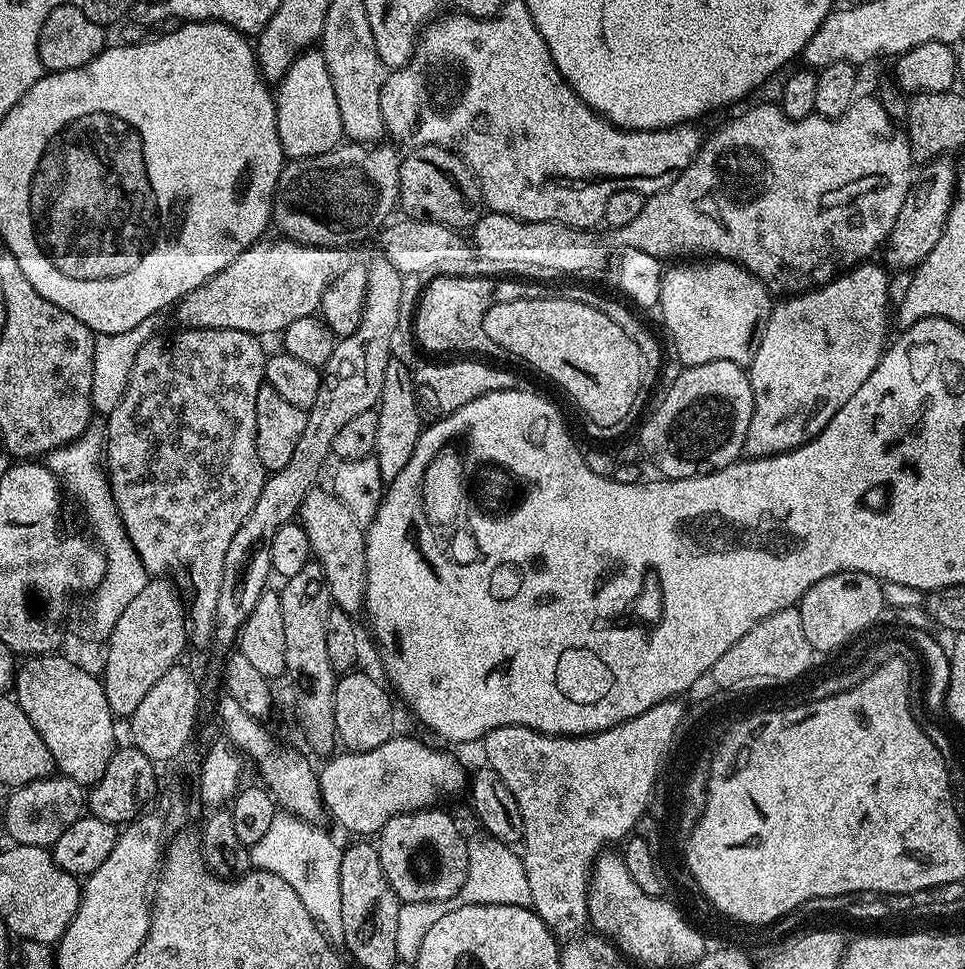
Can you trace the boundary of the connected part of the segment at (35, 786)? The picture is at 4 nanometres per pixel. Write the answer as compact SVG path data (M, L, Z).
M53 774L38 782L30 782L7 793L8 806L4 810L4 828L12 844L25 844L51 849L53 844L78 822L86 812L85 785L63 774Z

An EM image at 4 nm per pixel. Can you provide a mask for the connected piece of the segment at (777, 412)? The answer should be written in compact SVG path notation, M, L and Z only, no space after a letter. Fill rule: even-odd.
M861 262L855 268L829 280L828 283L801 292L798 296L781 299L773 307L770 318L766 322L766 330L762 334L762 342L758 346L758 354L754 354L754 362L747 369L748 381L754 394L754 414L750 418L750 430L746 430L746 438L744 439L744 452L749 457L777 456L779 452L789 452L795 448L801 448L804 441L822 434L822 430L828 425L830 418L834 418L834 414L838 410L842 410L842 406L846 406L846 402L850 402L850 398L854 398L858 386L862 386L862 382L866 382L866 378L870 378L870 374L874 374L874 366L878 366L878 362L883 358L885 347L890 340L890 335L888 336L890 308L888 312L887 274L889 275L889 273L880 264L881 269L878 265L872 263Z

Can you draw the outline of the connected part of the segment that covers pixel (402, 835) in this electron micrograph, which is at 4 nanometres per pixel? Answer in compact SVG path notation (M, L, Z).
M431 806L423 811L402 813L390 818L378 833L382 870L386 870L396 897L405 904L455 901L462 882L466 882L468 840L446 813L436 810Z

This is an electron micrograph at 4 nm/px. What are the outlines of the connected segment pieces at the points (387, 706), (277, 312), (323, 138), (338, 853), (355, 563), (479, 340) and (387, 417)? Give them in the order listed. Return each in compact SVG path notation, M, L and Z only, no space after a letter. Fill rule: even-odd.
M361 670L345 672L337 679L334 690L334 726L336 727L337 741L349 752L364 752L374 750L394 735L396 720L392 717L392 700L389 689L383 683L379 684L372 676L367 676Z
M283 238L268 239L257 240L245 252L238 254L238 258L230 266L226 266L226 270L198 286L198 290L186 294L183 300L175 305L174 313L176 312L184 328L242 330L257 338L265 338L264 336L270 335L271 332L283 333L284 328L290 326L290 322L317 315L322 294L326 294L334 278L350 270L354 263L354 257L348 248L319 248Z
M320 51L301 52L290 70L286 70L286 74L278 81L274 95L278 138L282 142L285 157L305 160L311 156L326 154L345 139L338 98L334 98L334 86L330 82L324 55Z
M277 811L274 822L270 822L268 831L258 842L251 844L248 850L248 863L253 869L261 868L270 874L278 874L278 878L283 878L285 882L290 882L291 888L298 894L298 898L302 898L302 906L306 906L306 910L310 910L310 918L314 918L316 923L324 930L325 936L328 938L328 943L333 946L340 946L344 943L344 935L342 934L342 889L338 874L342 874L342 848L341 845L336 845L336 840L328 832L323 832L323 827L312 824L309 820L303 820L301 816L295 816L293 812Z
M317 486L306 494L300 506L298 522L306 530L306 538L310 538L312 555L315 563L320 564L326 574L328 589L335 607L353 614L364 607L366 594L366 532L362 521L336 496L335 492Z
M438 276L424 287L415 313L415 339L428 352L452 354L486 354L492 352L491 340L486 338L486 310L494 302L493 281L487 276Z
M403 359L391 360L386 366L386 378L382 378L382 394L375 409L378 414L378 442L374 453L378 462L378 470L382 470L382 478L390 482L402 474L406 462L414 458L422 444L422 409L416 401L416 381L413 369L407 368Z

